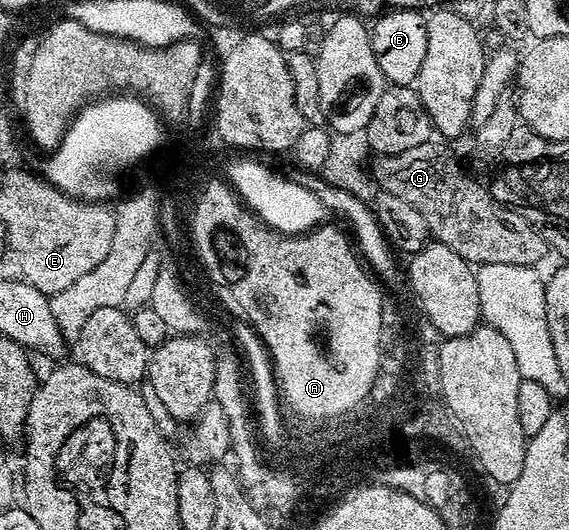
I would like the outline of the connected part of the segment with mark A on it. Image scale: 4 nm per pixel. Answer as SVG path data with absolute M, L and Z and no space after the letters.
M218 179L215 183L209 182L209 185L210 188L207 189L206 195L202 197L202 202L198 206L198 214L195 217L195 235L198 238L199 248L202 249L203 259L206 260L206 264L209 264L210 272L213 272L214 280L218 283L218 291L222 293L222 299L226 300L226 304L235 312L242 313L242 317L246 319L247 323L255 327L258 334L264 335L266 340L270 340L274 352L273 360L276 362L274 373L282 376L282 388L286 388L286 398L283 401L285 407L287 409L290 407L294 416L304 416L306 418L324 418L330 416L331 413L342 411L343 408L349 408L350 404L366 392L367 384L370 384L371 376L374 376L375 364L377 364L378 294L369 282L370 274L364 267L359 253L352 247L348 236L348 241L346 241L345 234L336 228L318 226L301 235L285 235L275 231L269 225L263 223L242 202L238 193L229 183Z

